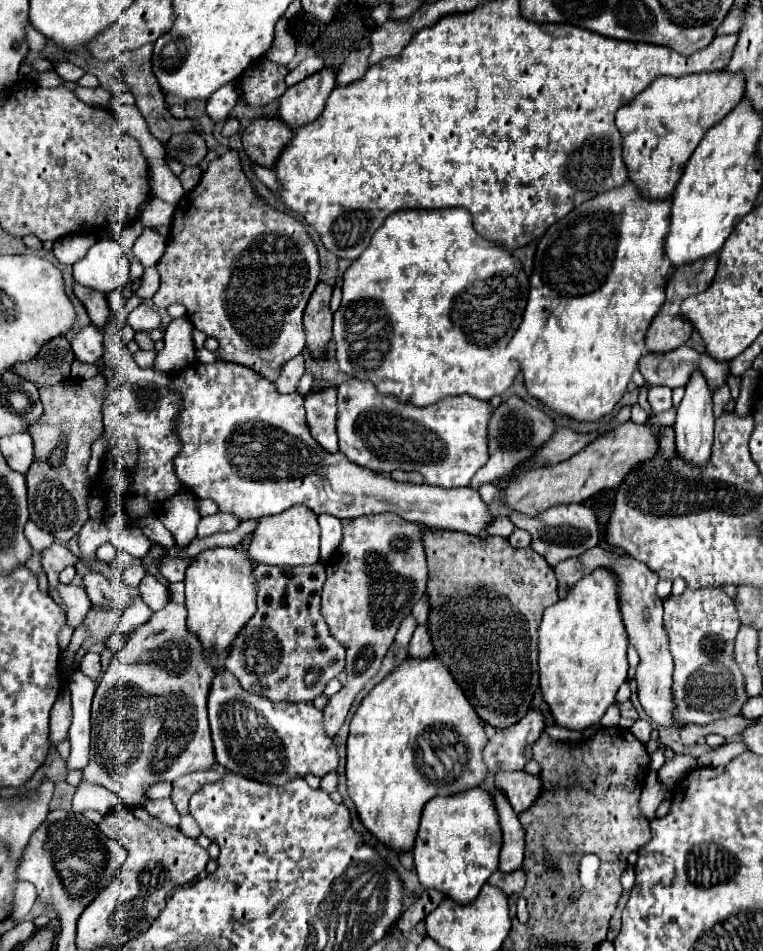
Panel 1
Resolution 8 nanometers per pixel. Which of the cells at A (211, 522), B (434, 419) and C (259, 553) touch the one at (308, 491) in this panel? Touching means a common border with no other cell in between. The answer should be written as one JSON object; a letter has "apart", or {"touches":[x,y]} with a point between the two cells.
{"A":{"touches":[231,515]},"B":{"touches":[362,465]},"C":{"touches":[290,507]}}

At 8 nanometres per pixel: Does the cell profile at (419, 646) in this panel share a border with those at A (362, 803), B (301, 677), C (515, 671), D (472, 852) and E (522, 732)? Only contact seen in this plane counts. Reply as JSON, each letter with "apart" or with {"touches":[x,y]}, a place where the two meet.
{"A":{"touches":[418,659]},"B":"apart","C":{"touches":[428,638]},"D":"apart","E":"apart"}

